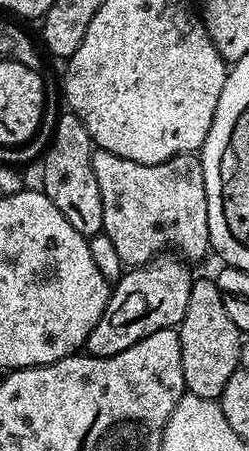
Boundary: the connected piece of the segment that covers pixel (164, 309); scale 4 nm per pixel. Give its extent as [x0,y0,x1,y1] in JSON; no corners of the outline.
[85,252,192,358]

